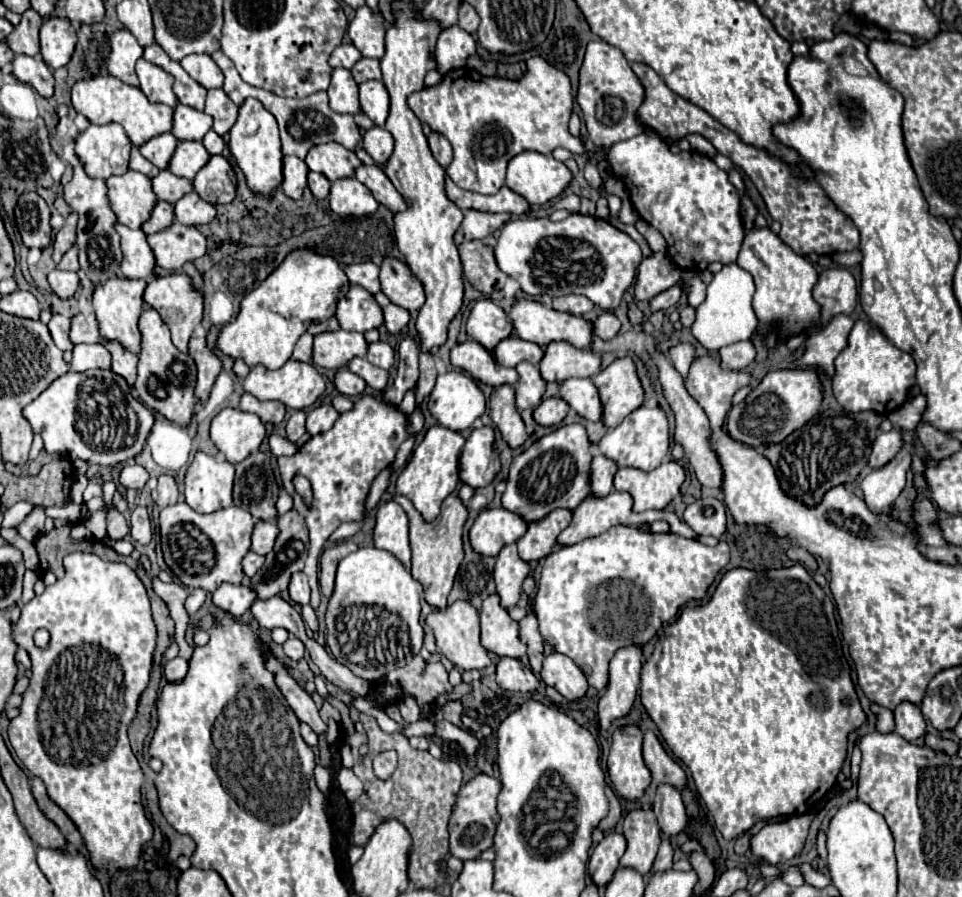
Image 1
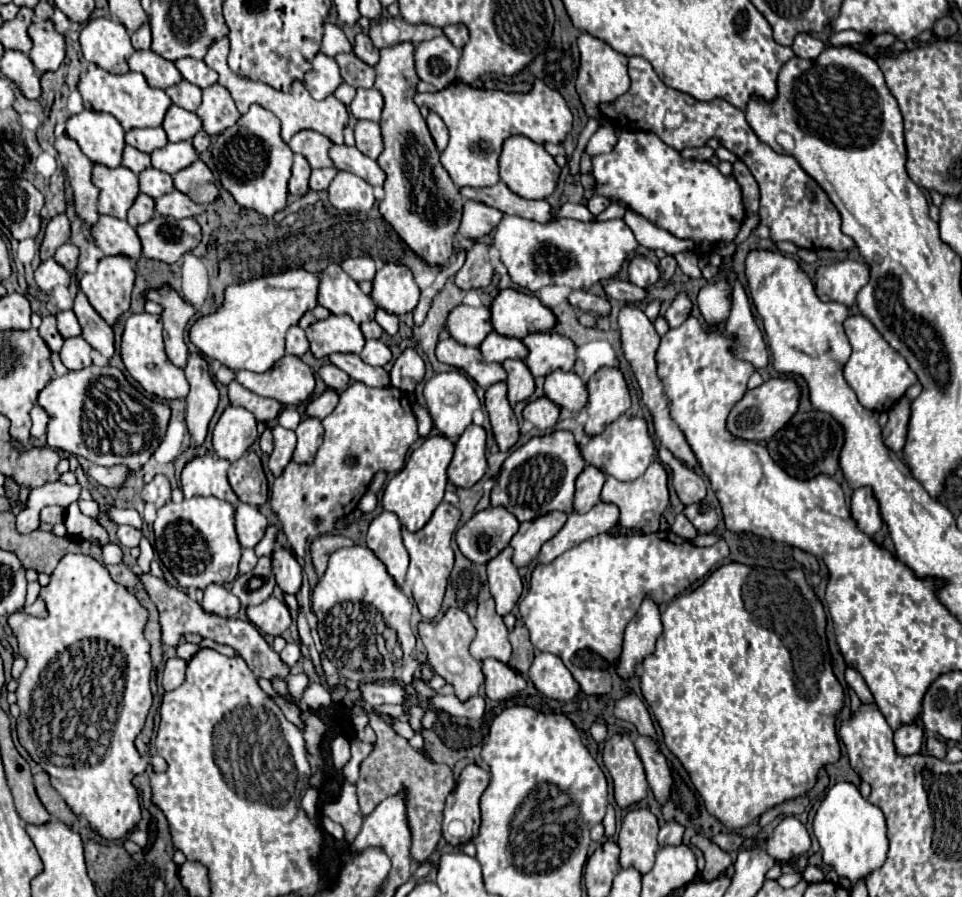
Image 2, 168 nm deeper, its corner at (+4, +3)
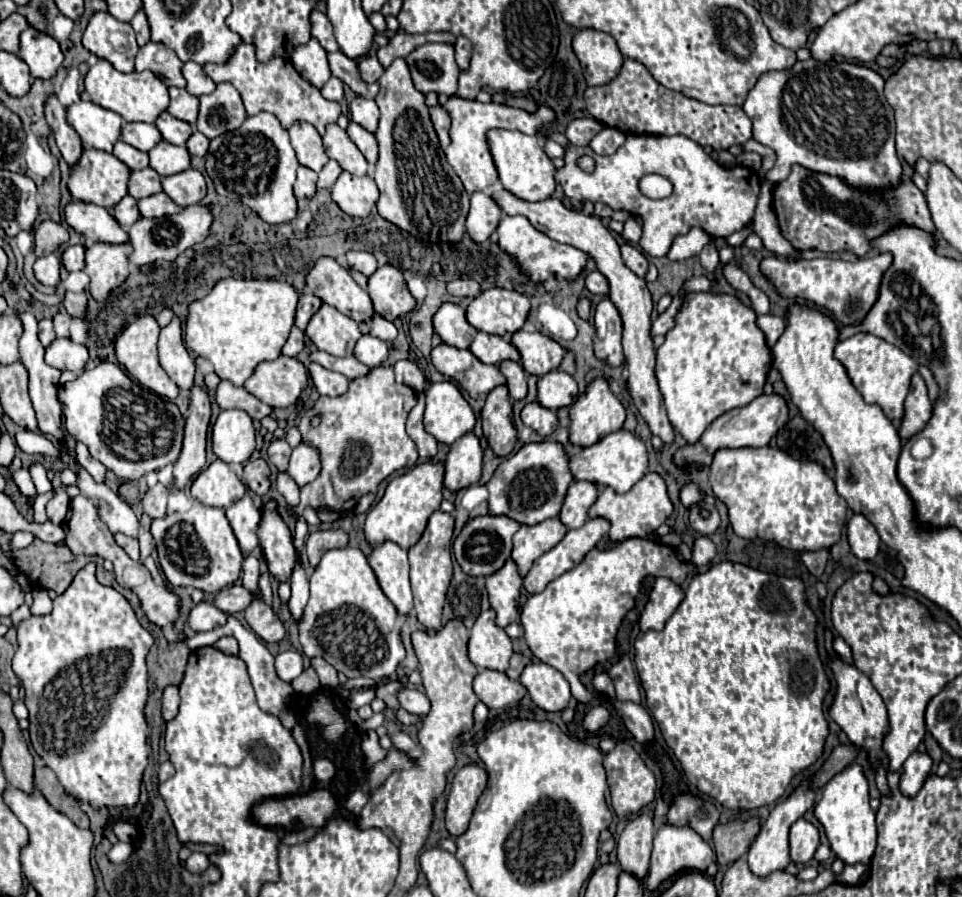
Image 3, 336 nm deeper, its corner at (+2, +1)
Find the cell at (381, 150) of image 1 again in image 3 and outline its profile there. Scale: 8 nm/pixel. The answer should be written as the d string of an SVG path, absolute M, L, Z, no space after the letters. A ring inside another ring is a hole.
M349 122L347 134L355 142L355 146L361 150L361 154L367 158L369 166L373 168L377 162L377 138L375 138L375 134L371 134L369 130L365 130L363 126L359 126L355 122Z

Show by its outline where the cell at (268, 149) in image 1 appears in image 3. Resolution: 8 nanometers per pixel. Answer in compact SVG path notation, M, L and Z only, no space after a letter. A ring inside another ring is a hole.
M259 112L249 116L237 130L213 138L205 156L205 168L217 194L243 202L267 224L289 222L297 216L293 182L299 160L289 142L289 134L281 128L275 114Z

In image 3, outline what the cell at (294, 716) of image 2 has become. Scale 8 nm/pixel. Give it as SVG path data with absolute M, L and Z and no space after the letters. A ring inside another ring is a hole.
M229 616L229 620L227 620L225 626L215 628L215 630L209 630L209 632L195 634L195 636L187 638L185 644L189 646L189 650L197 650L197 648L203 648L203 646L213 646L221 636L235 636L237 638L237 642L239 642L239 656L241 656L241 660L249 668L249 676L251 676L251 682L253 682L253 688L255 688L255 694L257 694L257 700L259 700L261 710L265 710L269 714L279 714L285 708L289 696L293 694L293 688L291 688L289 682L281 682L281 678L277 678L275 666L273 666L273 656L269 654L269 650L265 648L265 644L257 640L257 636L253 632L249 632L247 628L241 626L239 620L235 620L233 616Z

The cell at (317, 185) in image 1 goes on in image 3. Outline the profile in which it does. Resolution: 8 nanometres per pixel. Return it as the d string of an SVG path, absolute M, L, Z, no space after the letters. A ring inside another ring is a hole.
M329 160L325 166L323 166L323 170L319 172L319 180L317 180L317 188L319 190L323 190L323 188L331 188L333 184L335 184L335 180L339 178L339 174L341 174L343 170L341 170L341 166L335 162L335 160Z

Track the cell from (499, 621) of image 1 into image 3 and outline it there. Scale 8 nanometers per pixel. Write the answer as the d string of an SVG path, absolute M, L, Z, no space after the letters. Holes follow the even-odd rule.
M489 608L479 614L469 632L469 658L477 668L491 668L505 672L513 654L511 638L495 624L495 610Z

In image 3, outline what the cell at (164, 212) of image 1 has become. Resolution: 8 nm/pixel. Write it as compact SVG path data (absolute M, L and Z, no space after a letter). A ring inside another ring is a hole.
M125 196L115 208L113 208L113 216L117 218L117 222L123 230L129 231L131 226L141 218L141 212L137 208L137 200L133 196Z

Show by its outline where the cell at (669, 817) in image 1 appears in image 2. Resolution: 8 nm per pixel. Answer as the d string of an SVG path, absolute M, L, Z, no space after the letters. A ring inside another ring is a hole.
M637 736L635 748L637 748L637 754L639 754L643 766L645 766L647 782L649 782L655 798L659 802L665 802L671 794L671 784L673 784L665 756L661 754L657 742L651 740L651 736Z

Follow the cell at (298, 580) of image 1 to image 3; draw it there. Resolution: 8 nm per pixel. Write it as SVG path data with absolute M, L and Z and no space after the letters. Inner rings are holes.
M275 502L265 506L261 524L259 524L259 544L263 548L263 556L267 560L269 572L277 582L289 582L291 574L297 566L293 538L285 522L275 510Z

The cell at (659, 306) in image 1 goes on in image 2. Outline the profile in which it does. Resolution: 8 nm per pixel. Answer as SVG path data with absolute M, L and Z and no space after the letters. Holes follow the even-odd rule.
M611 280L609 284L603 286L605 294L609 298L615 298L615 300L621 300L621 302L627 302L627 304L639 304L647 292L631 282L623 282L623 280Z

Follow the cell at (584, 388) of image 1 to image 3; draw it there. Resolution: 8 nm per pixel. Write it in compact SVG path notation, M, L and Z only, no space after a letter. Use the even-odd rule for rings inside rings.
M553 370L539 378L537 384L537 402L545 408L559 410L563 406L571 406L577 396L577 382L573 376L561 370Z

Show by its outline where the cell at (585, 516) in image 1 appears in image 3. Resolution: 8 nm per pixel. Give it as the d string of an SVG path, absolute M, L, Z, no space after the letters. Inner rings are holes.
M589 518L581 528L569 530L557 546L533 562L529 574L523 580L525 590L529 594L541 592L553 578L577 566L577 562L581 562L581 558L609 532L609 528L609 520Z

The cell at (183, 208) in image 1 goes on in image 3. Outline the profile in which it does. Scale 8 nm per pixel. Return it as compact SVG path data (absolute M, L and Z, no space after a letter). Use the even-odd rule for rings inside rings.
M165 192L139 200L139 212L143 218L161 218L167 214L179 214L181 210L183 208L175 204Z

